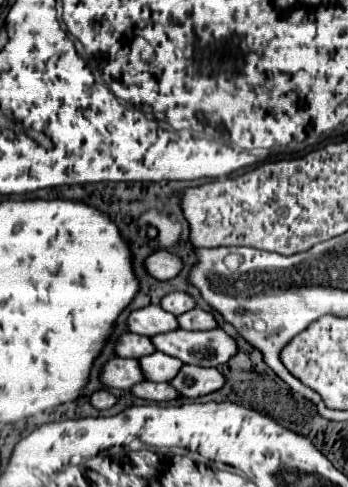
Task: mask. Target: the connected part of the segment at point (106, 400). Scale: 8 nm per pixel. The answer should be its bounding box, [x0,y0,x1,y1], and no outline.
[91,390,115,410]

